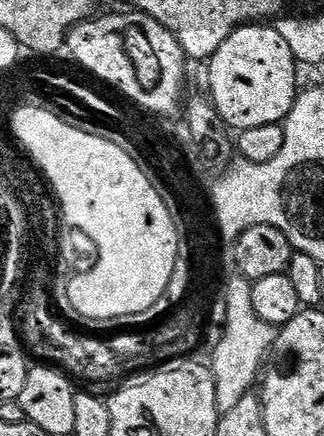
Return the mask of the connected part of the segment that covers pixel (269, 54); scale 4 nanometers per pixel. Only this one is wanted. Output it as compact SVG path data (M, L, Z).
M249 23L237 27L206 62L207 92L225 126L232 131L243 131L283 123L298 96L296 64L289 44L271 24Z

